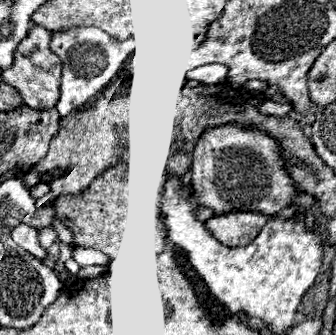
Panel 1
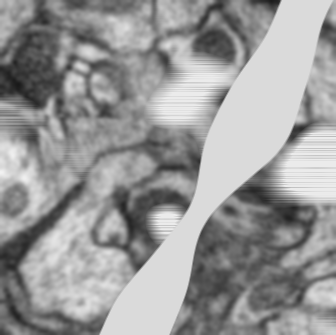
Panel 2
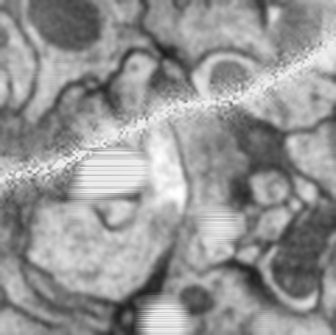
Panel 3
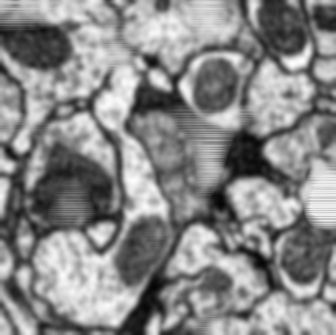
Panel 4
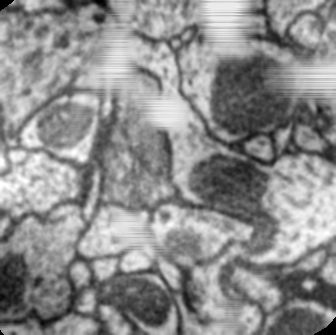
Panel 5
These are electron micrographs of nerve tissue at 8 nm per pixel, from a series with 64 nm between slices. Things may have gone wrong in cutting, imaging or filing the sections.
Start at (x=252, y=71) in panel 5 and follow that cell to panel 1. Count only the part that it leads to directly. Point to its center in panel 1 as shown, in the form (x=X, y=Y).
(x=238, y=167)

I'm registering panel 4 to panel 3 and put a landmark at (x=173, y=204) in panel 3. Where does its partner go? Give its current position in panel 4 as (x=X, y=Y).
(x=155, y=220)

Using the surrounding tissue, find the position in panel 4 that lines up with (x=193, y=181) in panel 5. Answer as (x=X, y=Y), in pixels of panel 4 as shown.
(x=162, y=221)

